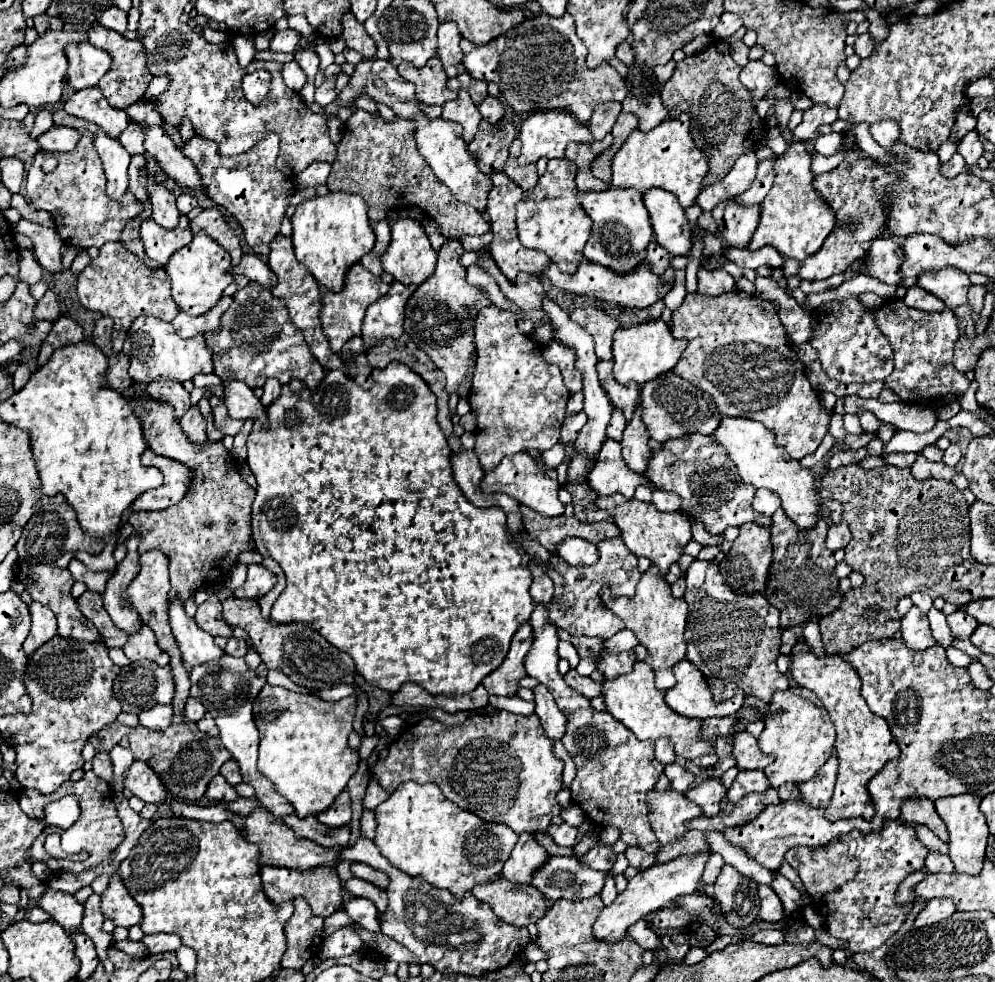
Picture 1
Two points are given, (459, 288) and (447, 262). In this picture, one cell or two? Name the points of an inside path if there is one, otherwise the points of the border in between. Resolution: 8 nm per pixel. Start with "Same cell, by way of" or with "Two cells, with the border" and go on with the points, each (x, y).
Same cell, by way of (449, 276)

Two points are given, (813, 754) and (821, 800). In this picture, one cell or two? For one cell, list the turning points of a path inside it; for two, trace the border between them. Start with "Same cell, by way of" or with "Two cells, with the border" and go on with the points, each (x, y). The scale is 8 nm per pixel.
Two cells, with the border (798, 785), (805, 780), (810, 780), (817, 773), (817, 770), (824, 766), (825, 762), (834, 755)

